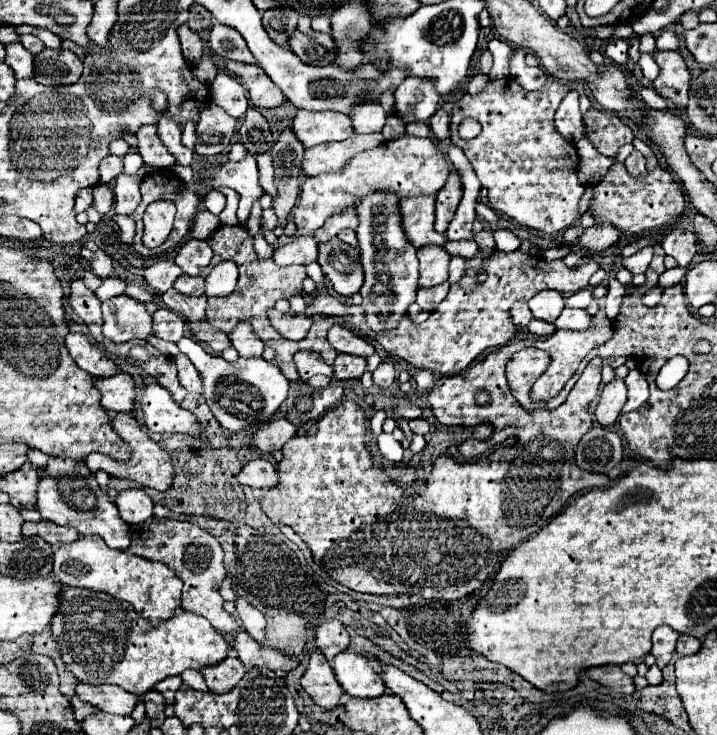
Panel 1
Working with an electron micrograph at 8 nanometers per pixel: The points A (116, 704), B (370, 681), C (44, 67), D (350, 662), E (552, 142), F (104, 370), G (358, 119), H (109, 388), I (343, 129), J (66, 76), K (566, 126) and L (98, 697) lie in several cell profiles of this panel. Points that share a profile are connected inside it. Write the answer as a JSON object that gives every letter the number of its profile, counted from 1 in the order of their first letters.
{"A":1,"B":2,"C":3,"D":2,"E":4,"F":5,"G":6,"H":7,"I":8,"J":3,"K":9,"L":1}

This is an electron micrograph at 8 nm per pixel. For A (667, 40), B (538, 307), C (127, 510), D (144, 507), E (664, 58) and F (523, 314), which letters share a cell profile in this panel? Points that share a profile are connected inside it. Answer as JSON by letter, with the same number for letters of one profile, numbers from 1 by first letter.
{"A":1,"B":2,"C":3,"D":3,"E":4,"F":5}

